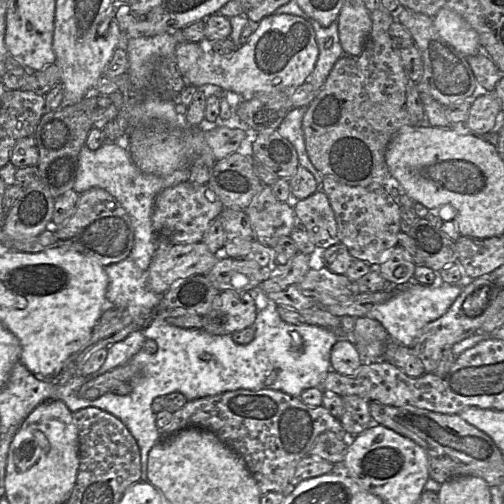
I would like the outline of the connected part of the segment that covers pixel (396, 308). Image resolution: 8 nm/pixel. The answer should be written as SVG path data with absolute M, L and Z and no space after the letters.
M412 281L400 288L390 300L372 308L365 317L379 321L387 330L390 341L413 348L424 327L448 311L463 287L464 281L454 284L437 283L435 286Z

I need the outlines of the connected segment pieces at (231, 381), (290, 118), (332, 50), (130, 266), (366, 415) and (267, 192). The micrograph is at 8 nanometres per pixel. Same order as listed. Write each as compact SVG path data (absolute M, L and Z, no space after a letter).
M268 300L266 306L257 312L255 337L245 345L236 343L231 335L212 335L203 329L186 329L155 320L142 333L146 339L157 343L157 352L146 353L143 347L128 361L128 364L137 368L134 379L128 382L133 386L130 394L108 392L94 400L79 397L79 388L94 379L92 373L75 375L65 385L58 386L57 399L50 400L63 401L72 413L86 407L96 407L118 418L133 436L140 451L139 482L149 483L148 455L160 440L156 414L152 410L152 402L156 397L180 392L190 401L239 389L273 389L300 397L306 389L321 387L331 370L331 350L339 340L337 332L309 324L288 324L279 316L277 306L274 301Z
M307 107L292 108L277 131L286 138L295 148L299 165L307 169L315 178L319 191L322 190L323 175L311 163L305 147L305 138L302 129L302 120Z
M315 19L307 20L313 27L319 49L318 59L308 82L316 90L320 90L337 60L345 53L338 37L338 23L334 21L330 26L323 27Z
M127 257L115 264L104 267L109 279L106 293L108 302L128 313L150 313L159 304L162 295L156 294L147 285L147 271L140 269L132 258Z
M357 395L341 396L343 398L344 412L340 417L340 423L346 435L355 437L367 428L372 421L370 415L370 401Z
M263 185L249 206L243 210L250 221L255 239L273 248L282 236L290 236L296 228L296 216L288 202L279 201L272 188Z

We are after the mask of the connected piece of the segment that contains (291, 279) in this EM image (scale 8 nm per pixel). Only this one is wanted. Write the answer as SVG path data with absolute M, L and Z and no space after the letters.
M298 253L285 265L274 265L269 276L258 288L265 293L279 292L292 284L298 284L310 270L309 255Z

